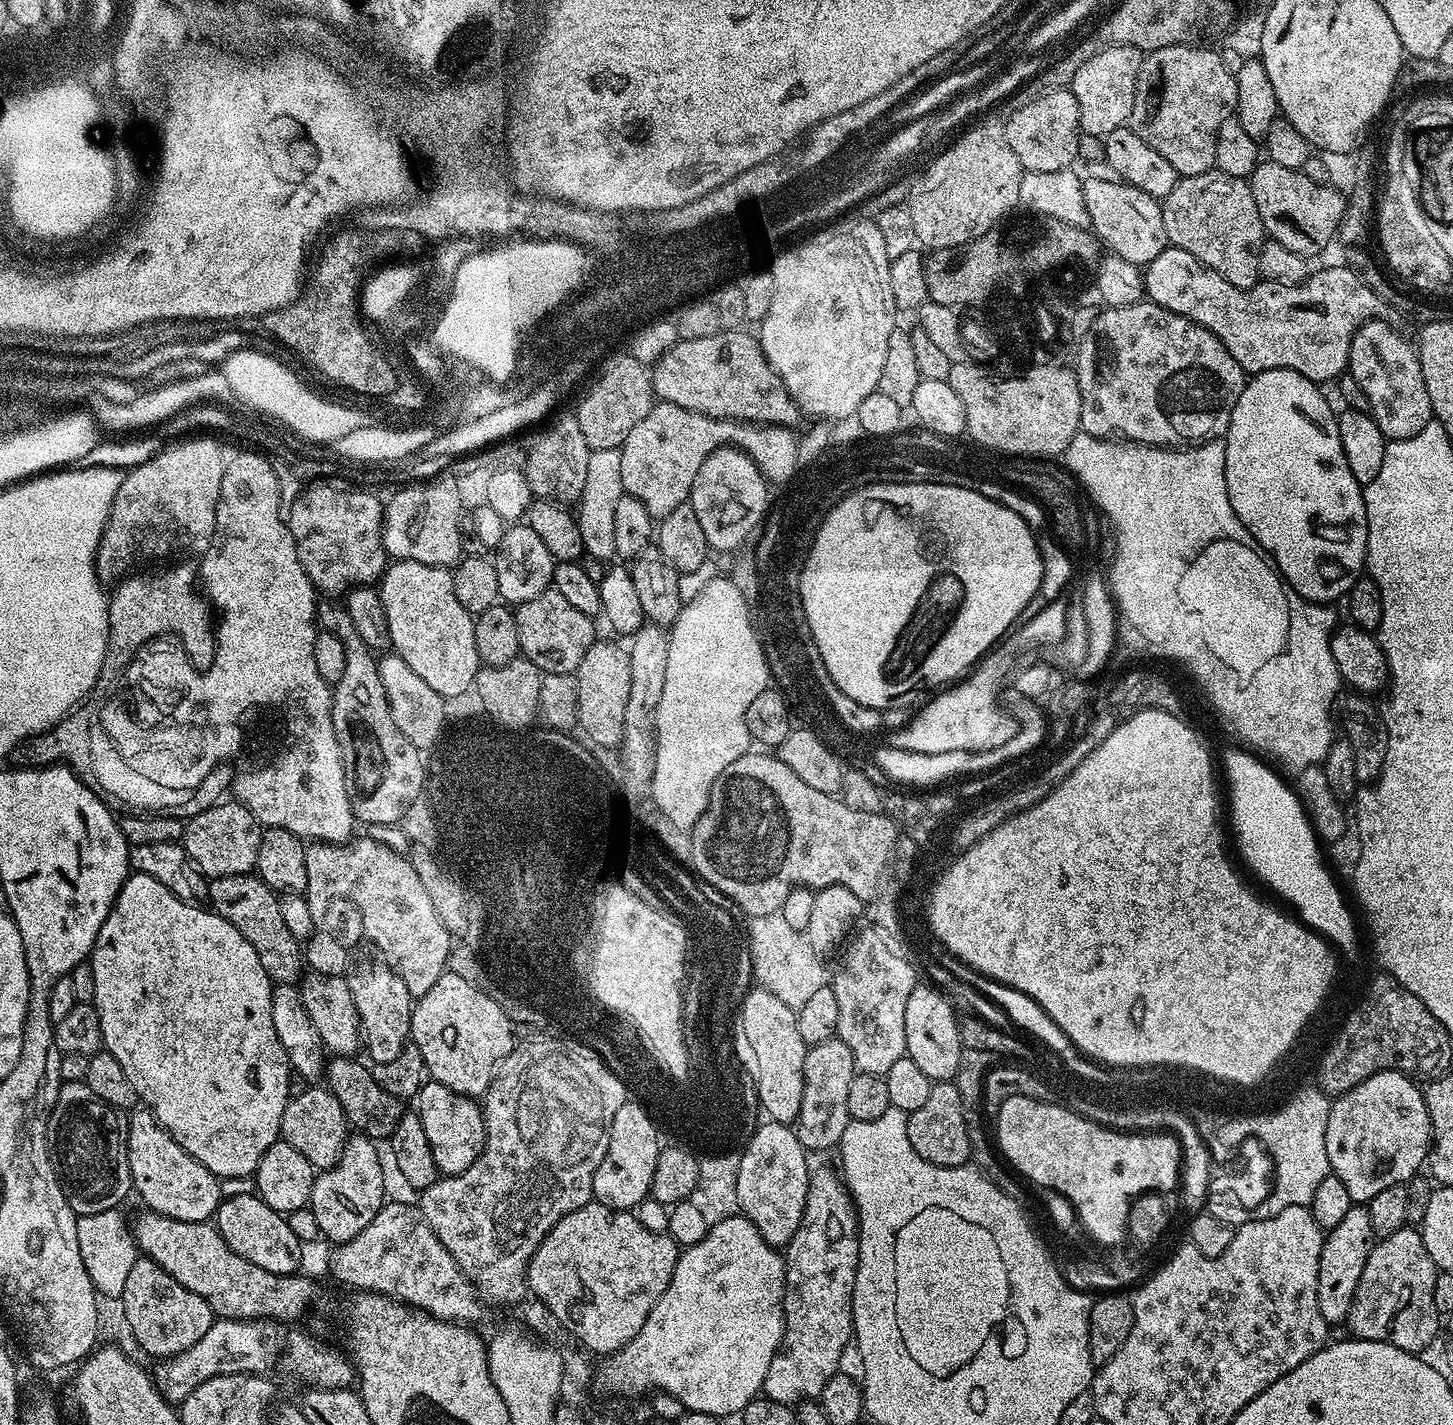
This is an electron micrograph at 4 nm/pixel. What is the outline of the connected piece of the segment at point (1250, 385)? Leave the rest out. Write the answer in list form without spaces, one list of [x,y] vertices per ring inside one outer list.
[[[1275,368],[1274,370],[1266,370],[1265,372],[1255,373],[1245,383],[1242,394],[1238,398],[1238,402],[1234,406],[1232,411],[1232,417],[1228,423],[1228,431],[1226,433],[1226,439],[1224,440],[1224,449],[1226,450],[1226,466],[1224,467],[1224,473],[1226,474],[1226,490],[1228,491],[1228,497],[1230,498],[1230,506],[1234,506],[1234,514],[1238,514],[1238,518],[1242,522],[1242,526],[1246,526],[1246,530],[1251,534],[1256,541],[1260,543],[1261,548],[1268,553],[1272,558],[1272,563],[1275,564],[1276,569],[1280,571],[1280,575],[1283,576],[1285,582],[1295,590],[1302,597],[1313,602],[1335,602],[1334,600],[1347,597],[1348,593],[1352,591],[1352,587],[1356,585],[1357,580],[1361,579],[1362,573],[1366,568],[1366,561],[1368,559],[1368,519],[1366,518],[1366,506],[1364,505],[1364,490],[1362,485],[1354,478],[1354,474],[1350,474],[1350,466],[1346,462],[1346,454],[1342,450],[1342,438],[1338,434],[1338,416],[1332,408],[1328,405],[1328,400],[1323,396],[1321,385],[1316,384],[1310,378],[1306,378],[1302,374],[1298,374],[1293,368]]]

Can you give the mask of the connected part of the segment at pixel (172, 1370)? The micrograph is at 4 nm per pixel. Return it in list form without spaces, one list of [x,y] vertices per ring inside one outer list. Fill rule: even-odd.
[[[272,1318],[265,1321],[213,1319],[210,1330],[206,1330],[206,1334],[202,1334],[202,1338],[198,1338],[198,1342],[190,1346],[190,1350],[161,1359],[157,1363],[160,1365],[156,1372],[154,1368],[156,1389],[169,1404],[179,1406],[198,1385],[215,1376],[268,1374],[275,1366],[276,1359],[285,1355],[284,1328],[283,1323]]]

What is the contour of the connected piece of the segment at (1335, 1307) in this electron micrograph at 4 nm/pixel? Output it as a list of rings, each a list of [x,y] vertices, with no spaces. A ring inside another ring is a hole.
[[[1354,1206],[1338,1226],[1327,1229],[1318,1262],[1318,1310],[1322,1310],[1322,1318],[1326,1318],[1329,1326],[1343,1325],[1347,1321],[1354,1302],[1354,1290],[1358,1290],[1358,1278],[1362,1278],[1366,1258],[1370,1258],[1370,1250],[1377,1239],[1374,1226],[1370,1226],[1370,1214],[1364,1206]]]

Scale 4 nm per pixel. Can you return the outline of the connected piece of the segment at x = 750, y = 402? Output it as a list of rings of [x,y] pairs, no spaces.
[[[721,330],[710,338],[677,339],[674,347],[656,361],[650,373],[652,389],[657,401],[682,406],[686,410],[706,414],[715,420],[734,420],[749,424],[779,424],[781,426],[796,426],[796,423],[802,420],[800,409],[790,398],[778,373],[764,357],[759,339],[755,335],[747,336],[744,330]]]

